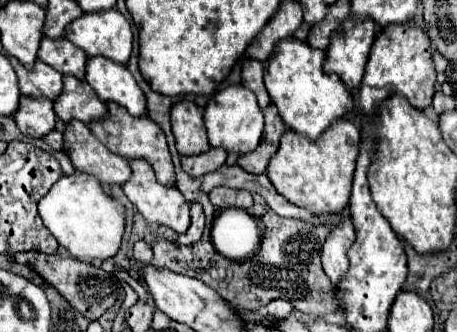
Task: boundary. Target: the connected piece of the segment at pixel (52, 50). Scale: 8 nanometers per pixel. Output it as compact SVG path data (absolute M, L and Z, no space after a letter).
M42 37L40 49L38 49L38 59L48 63L62 75L68 73L78 79L84 79L88 55L84 51L80 51L74 43L70 43L66 37L62 37L62 41L52 41L48 37Z

